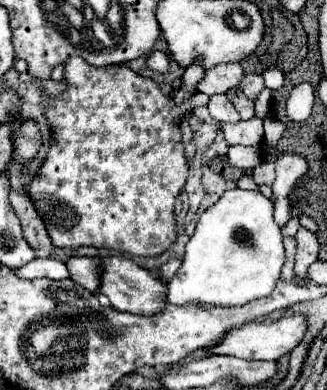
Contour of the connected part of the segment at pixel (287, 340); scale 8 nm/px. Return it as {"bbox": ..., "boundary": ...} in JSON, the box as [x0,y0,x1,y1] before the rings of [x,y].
{"bbox":[212,314,306,360],"boundary":[[[300,314],[282,316],[272,322],[250,322],[236,330],[230,330],[212,352],[230,354],[236,358],[246,358],[246,360],[278,360],[280,356],[288,354],[292,346],[296,346],[296,342],[300,342],[304,330],[306,330],[306,318]]]}

